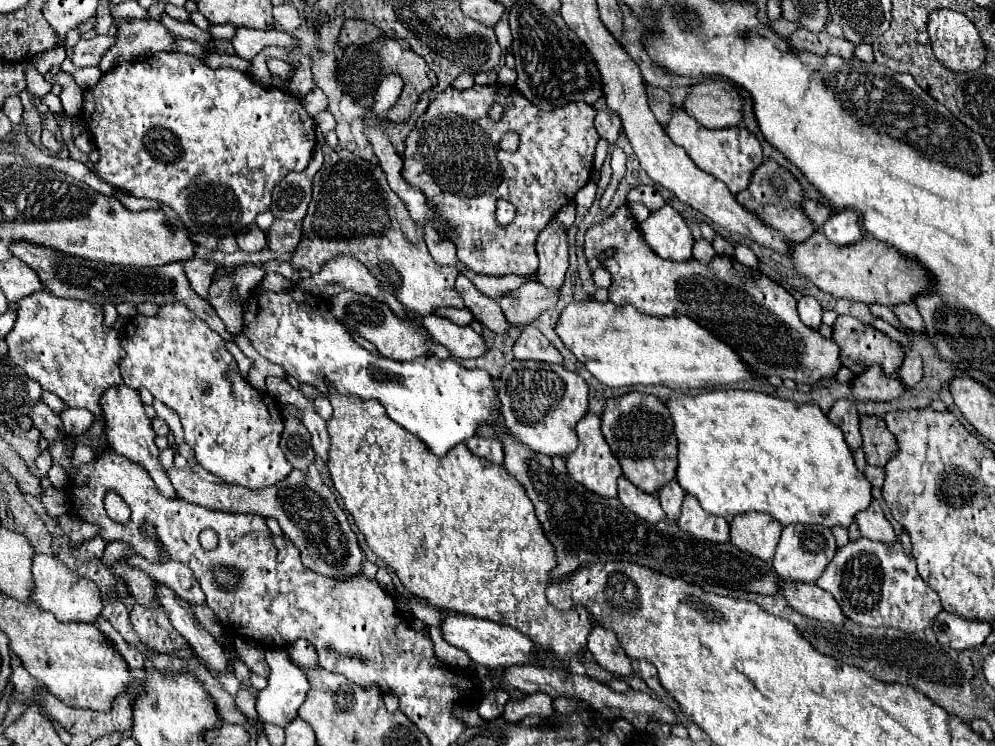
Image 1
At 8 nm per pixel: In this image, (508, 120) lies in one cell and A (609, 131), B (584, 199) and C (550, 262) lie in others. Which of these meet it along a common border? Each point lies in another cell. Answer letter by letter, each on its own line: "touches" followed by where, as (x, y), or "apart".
A: touches (595, 126)
B: touches (579, 190)
C: touches (535, 244)

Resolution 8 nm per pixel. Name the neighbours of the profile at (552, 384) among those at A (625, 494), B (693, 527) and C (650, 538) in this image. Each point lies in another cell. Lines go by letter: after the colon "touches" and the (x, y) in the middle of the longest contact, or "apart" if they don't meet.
A: apart
B: apart
C: touches (532, 449)

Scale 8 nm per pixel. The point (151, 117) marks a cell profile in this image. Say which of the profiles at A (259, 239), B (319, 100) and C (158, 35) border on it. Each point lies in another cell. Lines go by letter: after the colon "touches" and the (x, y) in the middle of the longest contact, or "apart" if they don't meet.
A: touches (245, 227)
B: touches (305, 108)
C: touches (138, 59)

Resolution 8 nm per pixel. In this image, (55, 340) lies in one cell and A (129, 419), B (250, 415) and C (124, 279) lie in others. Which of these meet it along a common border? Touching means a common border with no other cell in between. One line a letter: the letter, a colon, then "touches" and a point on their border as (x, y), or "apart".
A: touches (101, 396)
B: touches (122, 357)
C: touches (71, 298)

